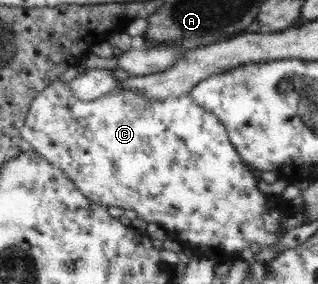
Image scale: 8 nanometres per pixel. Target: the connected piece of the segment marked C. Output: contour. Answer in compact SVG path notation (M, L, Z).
M56 79L30 105L30 110L21 131L21 138L29 142L32 150L38 152L44 160L58 167L63 172L63 175L70 179L71 183L75 184L79 192L87 196L91 202L106 208L117 206L117 208L123 208L124 210L134 210L141 220L163 226L164 230L174 239L187 242L187 246L192 245L192 250L199 250L201 254L205 254L205 258L209 258L215 263L219 262L221 264L221 262L227 260L232 262L239 260L243 248L249 248L251 244L257 244L260 248L273 248L281 240L281 236L285 232L281 227L281 218L292 214L290 201L282 199L278 195L268 195L259 191L257 187L260 181L258 173L242 161L237 149L227 137L225 125L219 121L217 115L196 104L189 93L183 94L178 98L167 98L161 101L150 100L133 90L121 90L119 88L119 90L113 90L111 93L105 94L96 100L81 101L71 93L69 82L61 82Z

